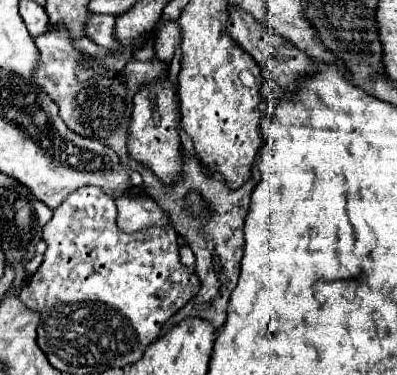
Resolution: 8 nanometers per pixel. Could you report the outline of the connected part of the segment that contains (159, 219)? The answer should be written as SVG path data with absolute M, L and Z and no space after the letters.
M118 195L114 201L118 209L116 223L124 233L136 233L140 229L148 229L154 225L168 227L168 219L162 213L162 209L146 195Z

